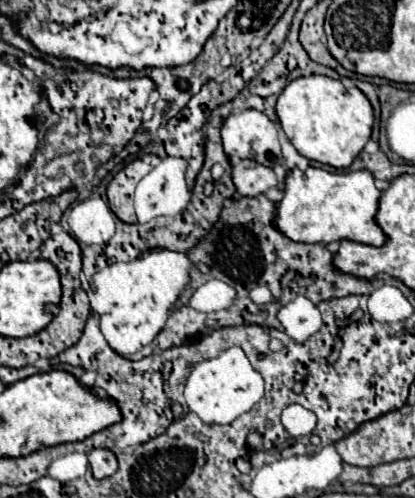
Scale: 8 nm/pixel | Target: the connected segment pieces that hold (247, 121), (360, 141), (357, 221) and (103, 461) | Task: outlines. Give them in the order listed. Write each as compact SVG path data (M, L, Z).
M246 109L232 113L222 125L222 141L228 157L254 159L266 167L282 163L276 123L262 111Z
M326 75L294 79L280 93L276 115L284 133L300 155L336 169L350 167L350 163L368 143L374 125L374 111L366 95L358 87L346 89L340 81Z
M294 167L286 181L286 195L278 203L278 213L274 225L292 241L300 243L322 243L332 241L358 241L380 247L388 241L380 225L376 223L380 191L374 185L370 171L352 171L352 173L328 173L324 169L308 167L300 171Z
M92 449L88 453L88 461L92 467L92 473L96 479L104 479L110 477L112 473L116 473L118 469L118 461L116 455L110 449Z

